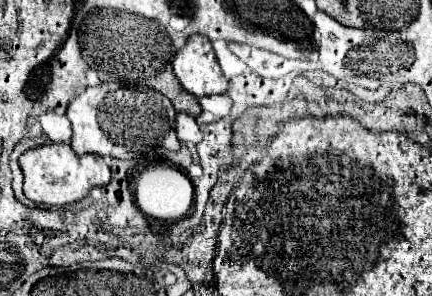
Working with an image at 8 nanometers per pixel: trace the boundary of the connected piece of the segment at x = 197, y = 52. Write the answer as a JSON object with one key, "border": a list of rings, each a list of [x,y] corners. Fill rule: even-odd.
{"border":[[[191,35],[173,61],[179,83],[195,97],[227,91],[227,79],[221,73],[211,41],[203,35]]]}

